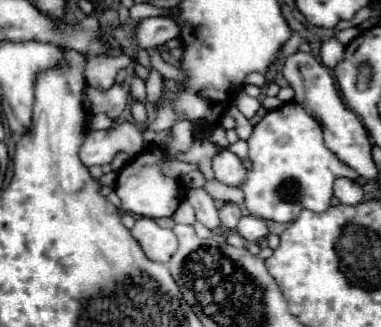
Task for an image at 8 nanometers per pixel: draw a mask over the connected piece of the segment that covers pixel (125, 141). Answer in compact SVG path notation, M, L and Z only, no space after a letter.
M119 123L107 131L89 131L79 149L79 159L85 167L93 167L111 163L119 151L137 157L143 149L141 129L133 123Z

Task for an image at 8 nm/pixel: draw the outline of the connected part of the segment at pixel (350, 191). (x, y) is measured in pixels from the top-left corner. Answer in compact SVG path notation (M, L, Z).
M337 179L335 197L345 205L359 205L363 201L363 189L351 179Z

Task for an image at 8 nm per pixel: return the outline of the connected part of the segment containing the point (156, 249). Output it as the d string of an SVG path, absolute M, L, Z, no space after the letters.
M139 217L135 221L135 227L131 229L131 235L137 239L143 253L151 261L167 263L167 259L175 253L175 247L177 247L175 233L171 229L159 227L149 217Z

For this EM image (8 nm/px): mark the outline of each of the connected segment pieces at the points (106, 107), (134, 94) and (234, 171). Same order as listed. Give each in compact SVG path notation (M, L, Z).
M87 85L85 93L87 93L85 107L91 113L105 113L111 119L117 119L129 105L129 93L119 85L113 85L109 91L97 91Z
M139 77L131 81L131 99L145 103L145 83Z
M223 149L219 155L213 157L213 171L215 177L229 187L241 187L247 179L247 167L235 153L227 149Z

